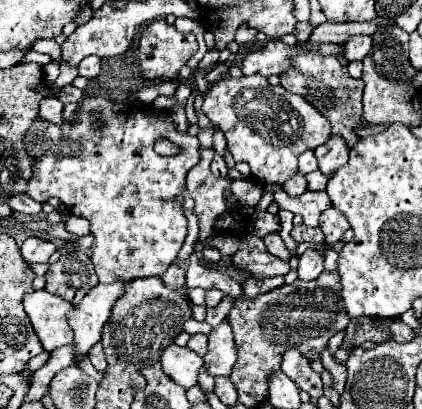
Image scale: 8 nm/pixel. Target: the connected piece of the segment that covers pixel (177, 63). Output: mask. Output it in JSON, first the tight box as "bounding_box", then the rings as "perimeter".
{"bounding_box":[139,19,197,79],"perimeter":[[[165,19],[151,21],[139,39],[139,67],[145,79],[173,79],[197,53],[193,33],[179,33]]]}

